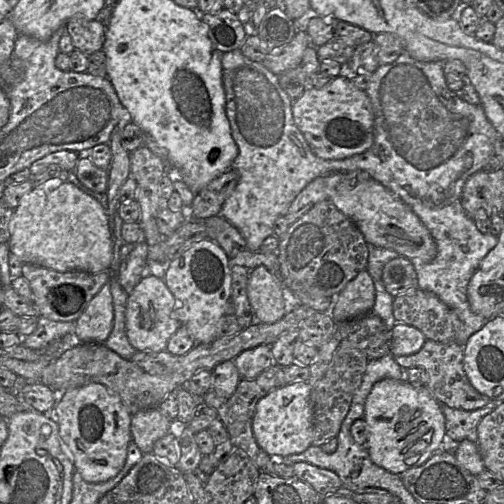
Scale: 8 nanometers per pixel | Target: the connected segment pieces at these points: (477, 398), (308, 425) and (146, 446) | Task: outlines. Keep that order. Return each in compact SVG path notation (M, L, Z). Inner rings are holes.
M426 339L425 344L417 353L392 356L397 364L404 369L412 367L424 369L428 374L426 387L440 404L455 409L476 410L489 405L492 401L489 397L478 392L469 381L464 371L463 348L454 341L441 343Z
M296 382L269 392L256 405L252 431L260 448L271 458L282 459L304 452L314 439L312 387L307 382Z
M158 407L132 415L131 434L143 454L153 452L157 440L171 432L170 421Z

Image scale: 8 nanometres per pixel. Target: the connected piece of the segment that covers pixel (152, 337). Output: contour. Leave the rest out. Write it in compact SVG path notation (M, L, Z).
M148 275L137 283L129 294L126 304L126 334L137 351L166 351L169 339L181 327L175 318L175 297L164 280Z

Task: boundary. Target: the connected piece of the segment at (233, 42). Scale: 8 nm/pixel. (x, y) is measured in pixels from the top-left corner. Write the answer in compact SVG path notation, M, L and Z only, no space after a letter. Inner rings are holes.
M224 8L217 13L200 15L210 40L219 52L227 53L242 47L247 35L237 14Z

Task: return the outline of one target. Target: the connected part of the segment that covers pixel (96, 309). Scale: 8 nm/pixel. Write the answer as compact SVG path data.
M108 281L77 319L75 335L82 343L104 344L112 332L113 323L114 305Z

